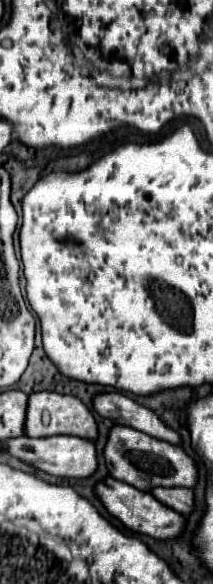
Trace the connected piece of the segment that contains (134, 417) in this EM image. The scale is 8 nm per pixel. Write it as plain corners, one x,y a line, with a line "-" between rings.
108,392
94,398
94,408
100,416
110,418
116,424
124,424
130,428
136,428
152,438
166,440
170,444
182,444
180,434
166,426
152,410
146,406
140,406
132,398
120,394
120,392

